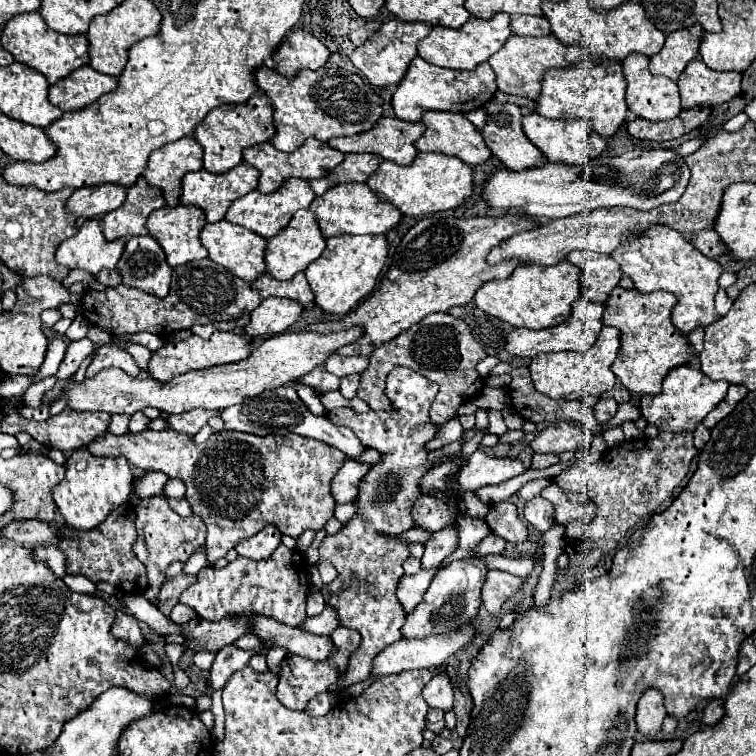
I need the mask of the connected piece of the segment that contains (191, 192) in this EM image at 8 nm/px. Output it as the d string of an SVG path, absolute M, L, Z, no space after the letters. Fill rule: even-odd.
M241 162L239 166L231 168L229 172L223 174L211 174L207 170L197 170L197 172L189 172L183 176L183 186L181 186L181 204L193 204L199 206L205 212L207 222L217 222L225 216L227 208L231 206L233 200L237 200L239 196L245 196L247 192L251 192L257 186L259 180L259 170L249 166L247 162Z

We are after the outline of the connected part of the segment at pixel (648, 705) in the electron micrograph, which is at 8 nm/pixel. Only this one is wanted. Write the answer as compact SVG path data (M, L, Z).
M653 688L645 690L637 704L637 730L645 736L655 736L661 730L665 716L667 712L663 706L663 696Z

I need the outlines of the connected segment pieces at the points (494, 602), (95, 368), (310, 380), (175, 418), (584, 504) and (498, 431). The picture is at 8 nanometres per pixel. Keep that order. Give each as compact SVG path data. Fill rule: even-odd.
M489 570L483 586L483 606L485 610L497 618L501 614L501 606L521 588L521 578L501 570Z
M103 344L103 346L97 348L97 354L93 356L93 360L87 368L87 376L95 376L99 372L99 364L117 366L117 368L125 370L129 376L139 376L141 374L141 368L135 364L131 354L127 354L125 350L121 350L115 344Z
M325 366L313 368L307 376L301 376L301 380L295 380L293 384L305 384L313 388L317 394L325 394L329 390L339 390L339 378L325 370Z
M191 410L191 412L186 412L183 414L172 414L167 418L167 422L171 424L171 428L175 432L185 434L188 436L195 436L211 416L219 416L221 412L213 412L213 410Z
M551 484L547 486L543 492L541 492L543 498L551 500L555 508L555 520L559 524L567 524L569 520L593 520L593 502L587 498L587 496L581 496L581 494L567 494L563 492L557 484Z
M488 409L489 426L486 433L495 434L497 436L503 436L507 432L507 426L504 423L502 413L497 410Z

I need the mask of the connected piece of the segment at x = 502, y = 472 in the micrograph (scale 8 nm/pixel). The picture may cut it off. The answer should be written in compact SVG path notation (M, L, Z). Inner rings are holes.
M475 450L467 464L455 474L455 494L475 492L485 484L499 484L517 474L525 472L521 460L515 458L491 458L483 450Z

